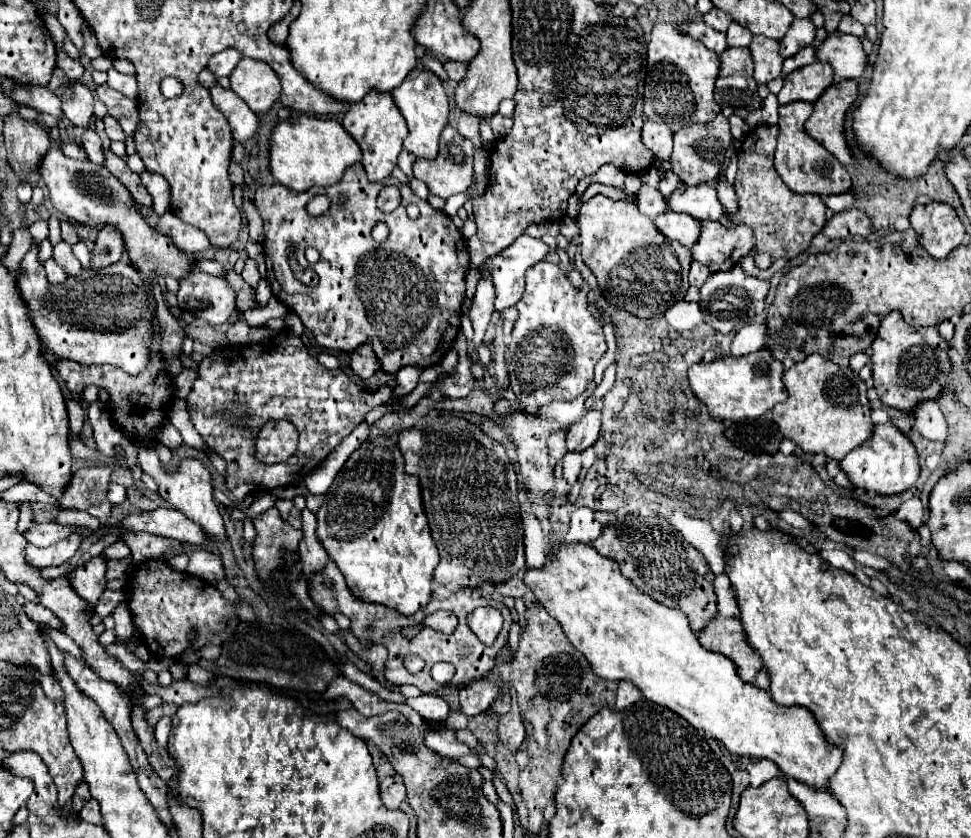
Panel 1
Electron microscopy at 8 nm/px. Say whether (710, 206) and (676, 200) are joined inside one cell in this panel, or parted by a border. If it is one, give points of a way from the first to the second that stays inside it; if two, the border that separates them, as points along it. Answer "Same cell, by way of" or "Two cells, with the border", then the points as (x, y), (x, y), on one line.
Same cell, by way of (693, 205)

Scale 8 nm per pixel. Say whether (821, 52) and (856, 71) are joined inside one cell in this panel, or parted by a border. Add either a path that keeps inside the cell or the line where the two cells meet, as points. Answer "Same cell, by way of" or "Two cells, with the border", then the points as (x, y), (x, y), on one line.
Same cell, by way of (840, 58)

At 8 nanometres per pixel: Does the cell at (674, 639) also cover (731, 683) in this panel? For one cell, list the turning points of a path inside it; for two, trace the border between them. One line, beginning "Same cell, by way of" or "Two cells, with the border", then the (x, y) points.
Same cell, by way of (703, 657)

